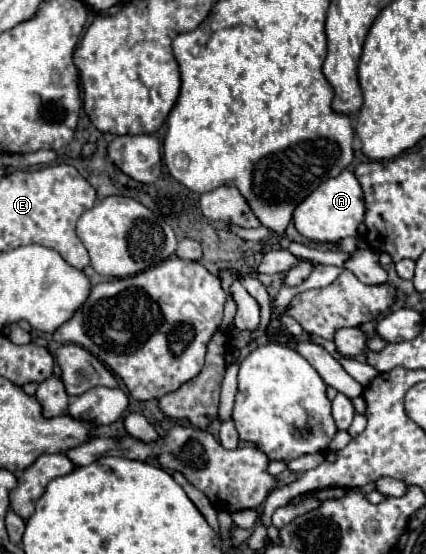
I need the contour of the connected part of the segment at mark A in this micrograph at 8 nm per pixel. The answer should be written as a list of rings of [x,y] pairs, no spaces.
[[[344,170],[338,178],[330,178],[320,184],[298,208],[294,210],[294,224],[298,232],[314,242],[340,242],[350,236],[358,236],[358,226],[364,220],[364,192],[354,172]]]

